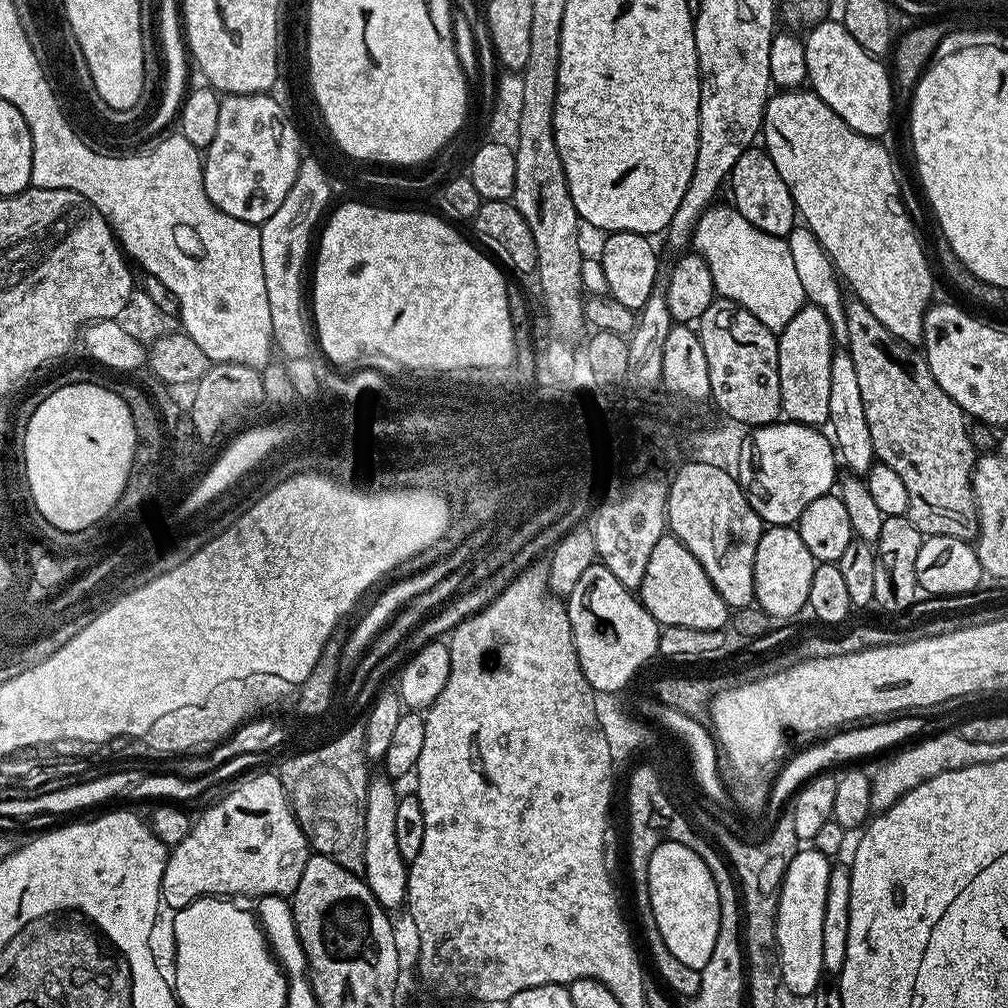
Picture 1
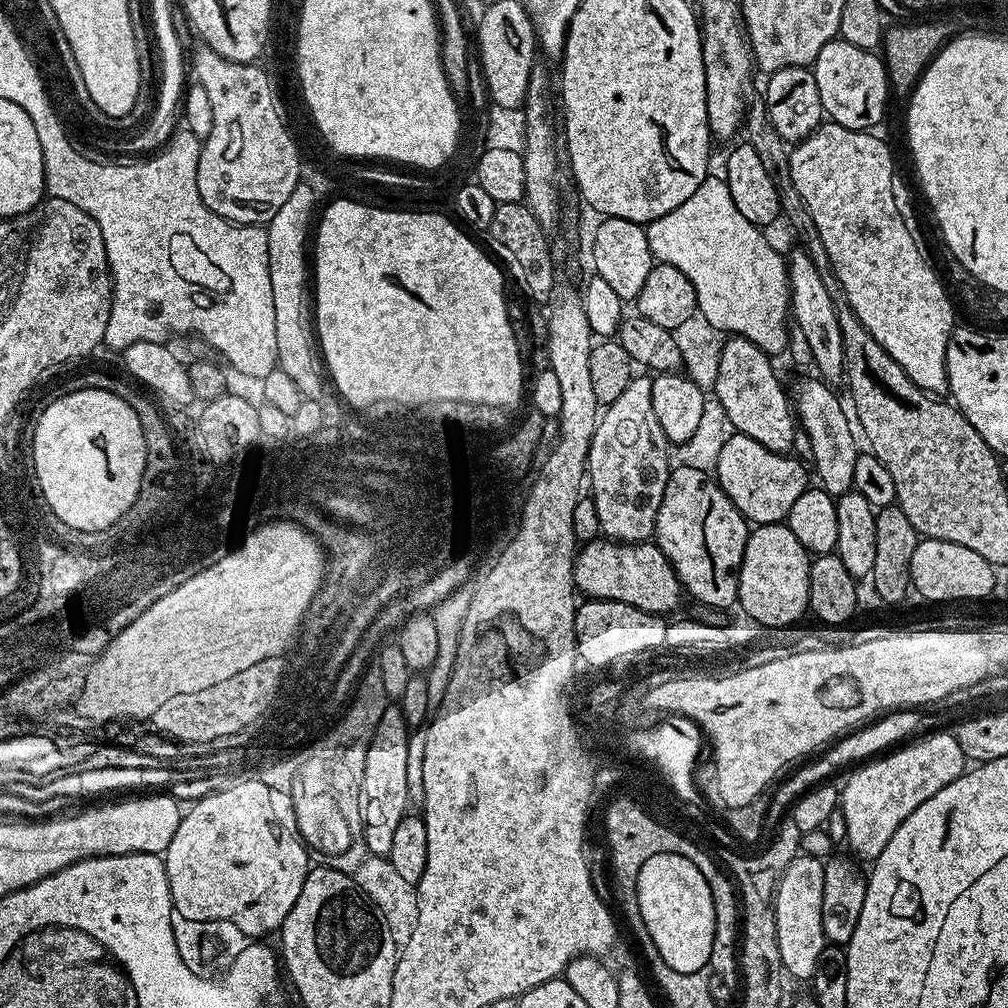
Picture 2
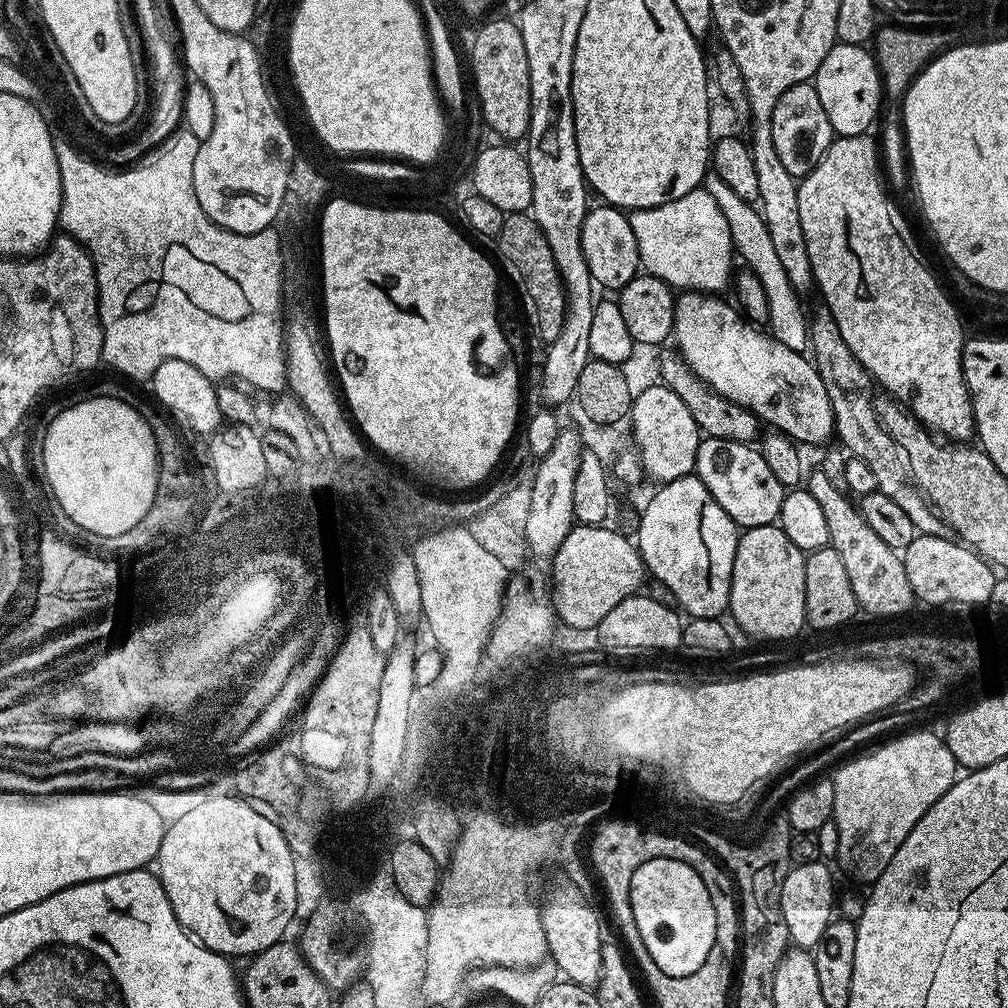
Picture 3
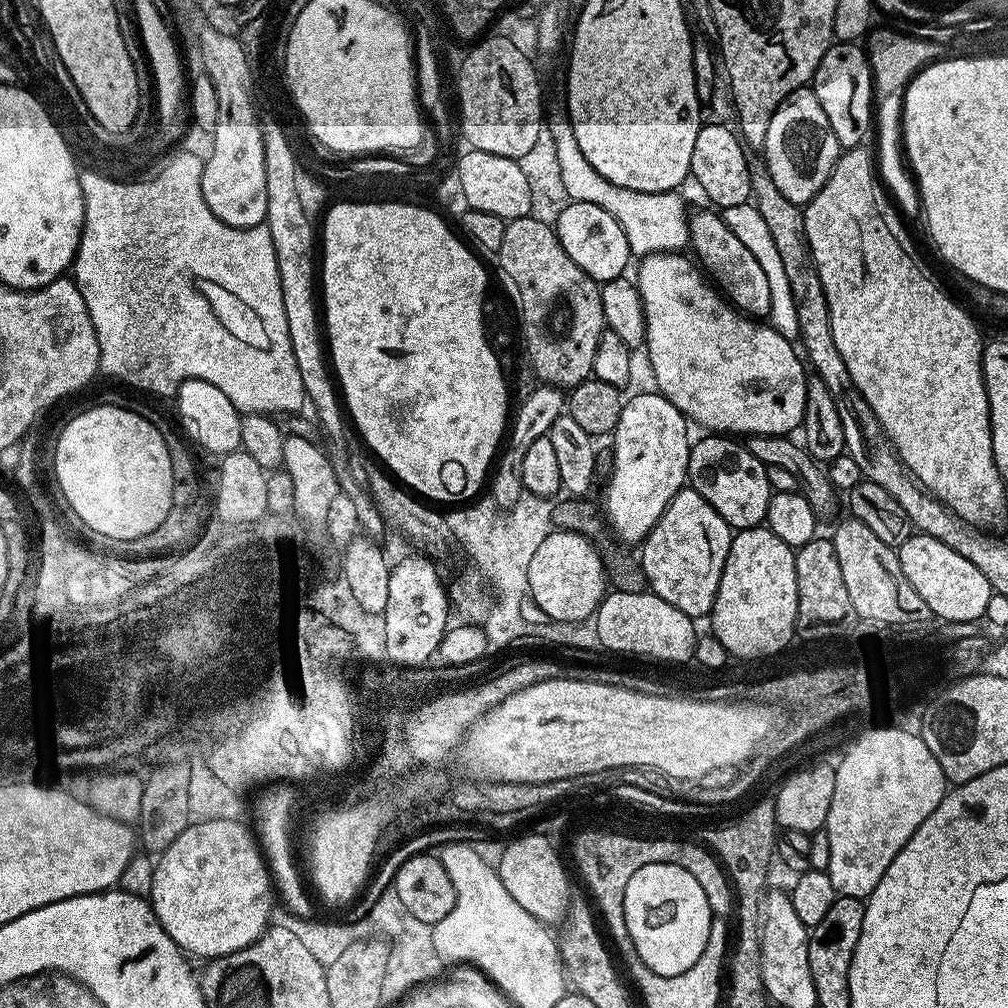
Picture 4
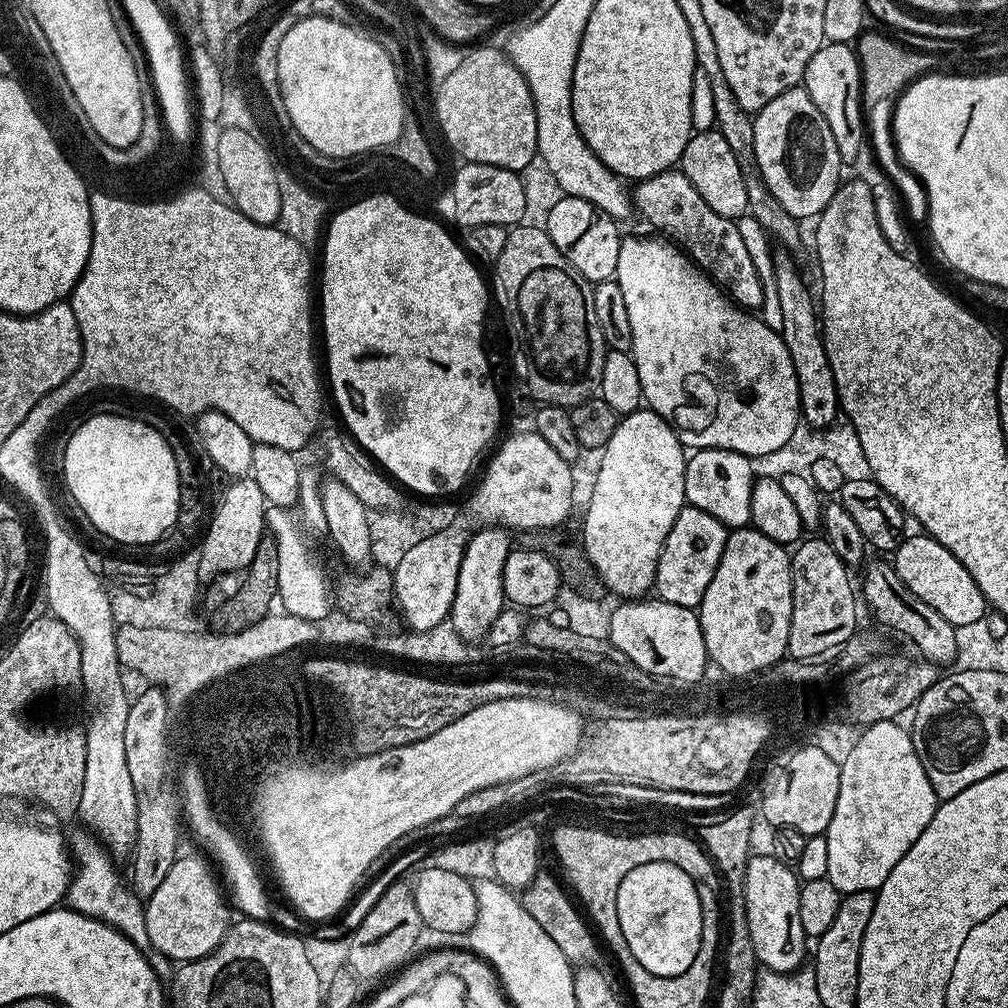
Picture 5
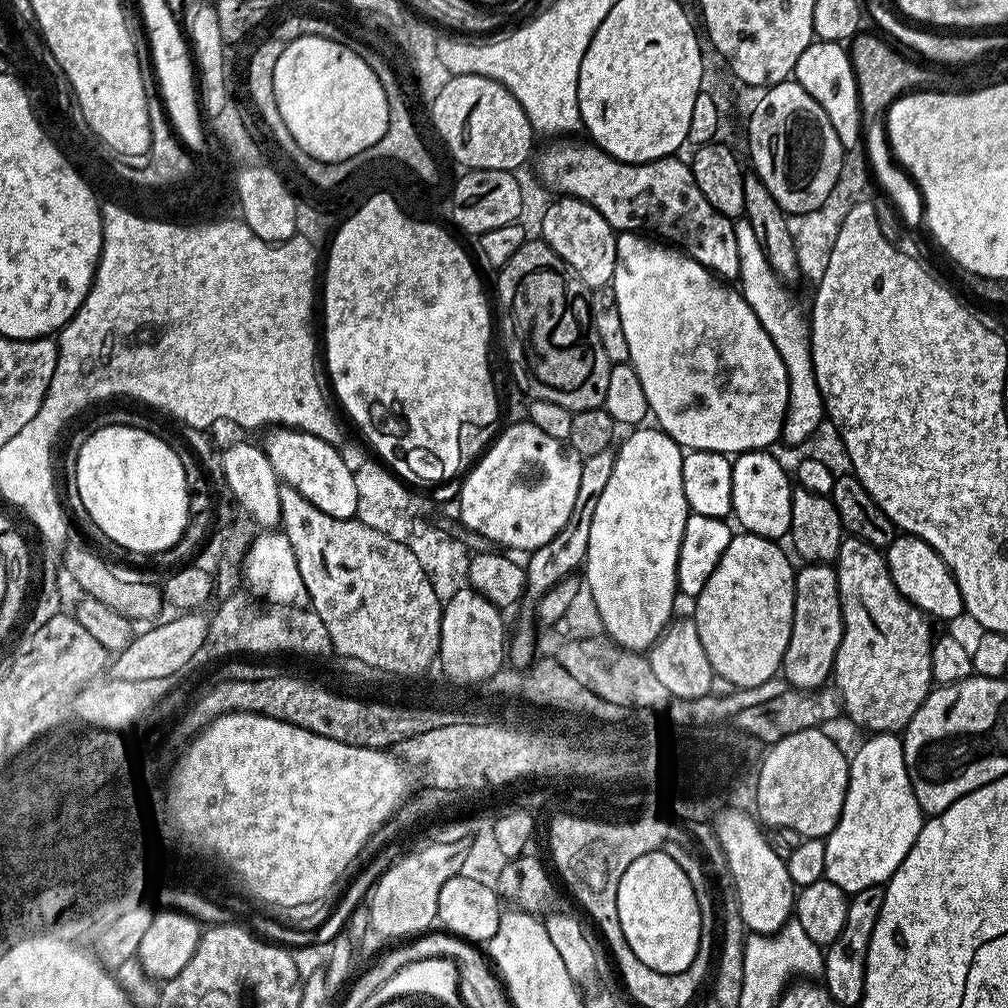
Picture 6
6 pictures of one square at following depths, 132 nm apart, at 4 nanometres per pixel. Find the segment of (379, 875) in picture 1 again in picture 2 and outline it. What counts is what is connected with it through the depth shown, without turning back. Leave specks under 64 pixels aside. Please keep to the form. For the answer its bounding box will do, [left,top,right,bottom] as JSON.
[360,706,410,857]

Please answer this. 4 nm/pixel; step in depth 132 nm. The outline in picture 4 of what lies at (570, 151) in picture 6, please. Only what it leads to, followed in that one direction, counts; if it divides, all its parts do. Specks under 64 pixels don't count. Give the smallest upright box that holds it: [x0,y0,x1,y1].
[688,210,770,318]

